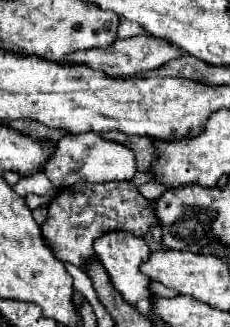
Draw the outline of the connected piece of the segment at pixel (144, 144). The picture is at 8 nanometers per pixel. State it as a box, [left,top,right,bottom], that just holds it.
[102,132,156,172]

